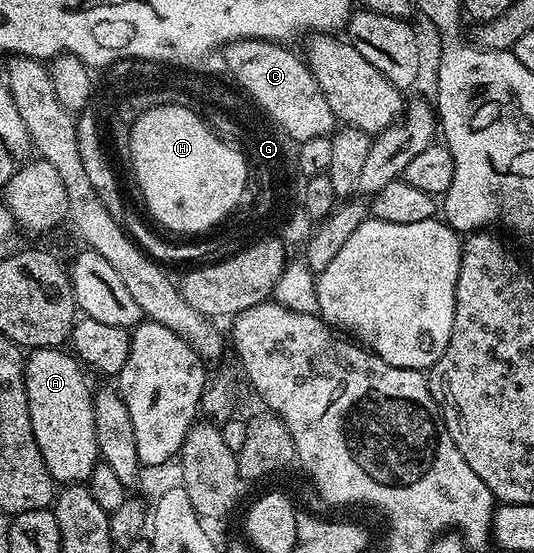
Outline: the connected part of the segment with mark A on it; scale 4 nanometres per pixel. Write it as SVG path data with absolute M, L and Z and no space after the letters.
M42 346L27 355L24 383L30 424L34 424L34 440L38 440L38 452L42 452L42 460L46 460L53 482L84 484L98 464L94 436L94 390L84 379L85 367L71 353L64 352L60 348Z

